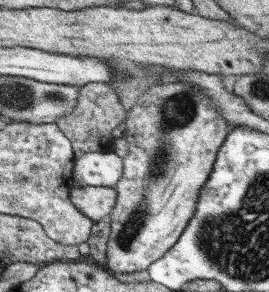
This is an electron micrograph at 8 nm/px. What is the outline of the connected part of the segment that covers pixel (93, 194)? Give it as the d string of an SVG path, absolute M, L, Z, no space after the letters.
M81 187L71 189L71 201L93 223L109 217L117 203L117 191L111 187Z

